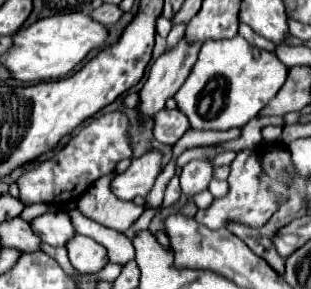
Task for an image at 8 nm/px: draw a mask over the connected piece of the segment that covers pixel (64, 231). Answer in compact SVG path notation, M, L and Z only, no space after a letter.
M47 212L31 222L33 232L51 246L65 246L73 236L75 228L71 226L71 218L63 212Z

